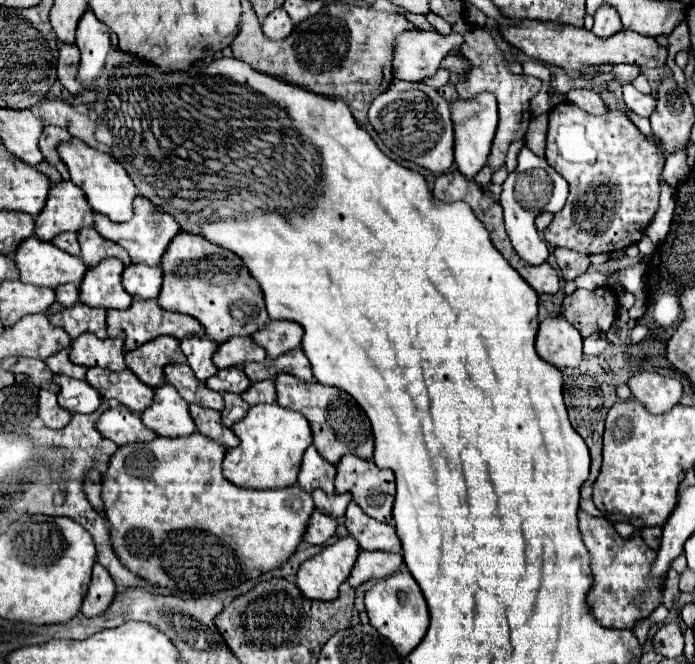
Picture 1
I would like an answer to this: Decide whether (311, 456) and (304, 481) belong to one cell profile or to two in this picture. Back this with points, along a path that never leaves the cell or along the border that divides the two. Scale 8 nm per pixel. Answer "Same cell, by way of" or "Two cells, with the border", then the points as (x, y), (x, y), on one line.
Same cell, by way of (308, 469)

